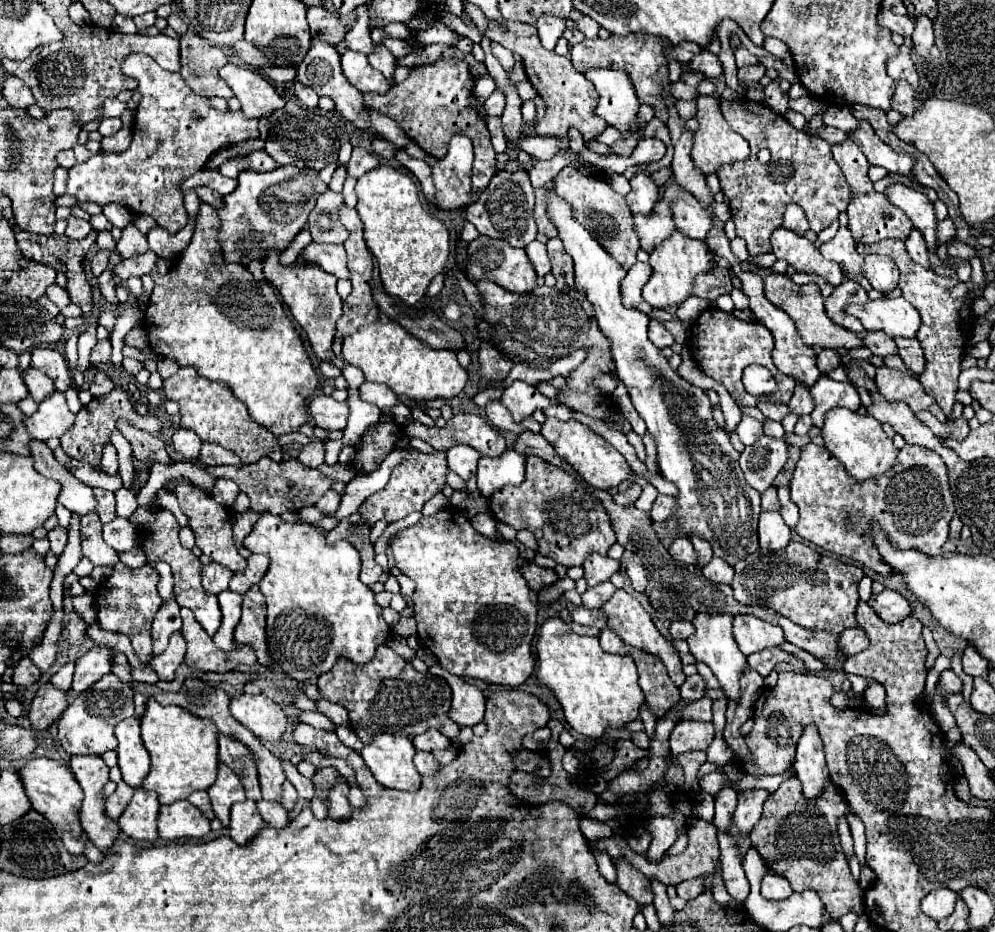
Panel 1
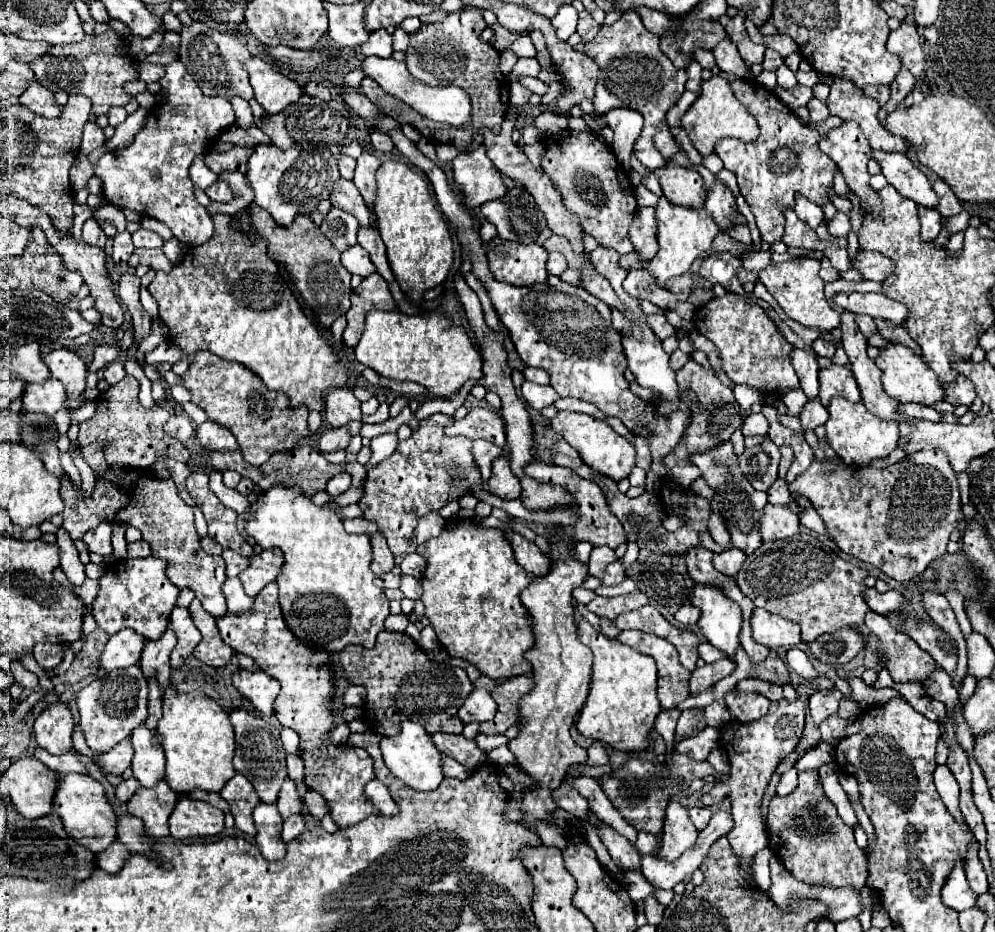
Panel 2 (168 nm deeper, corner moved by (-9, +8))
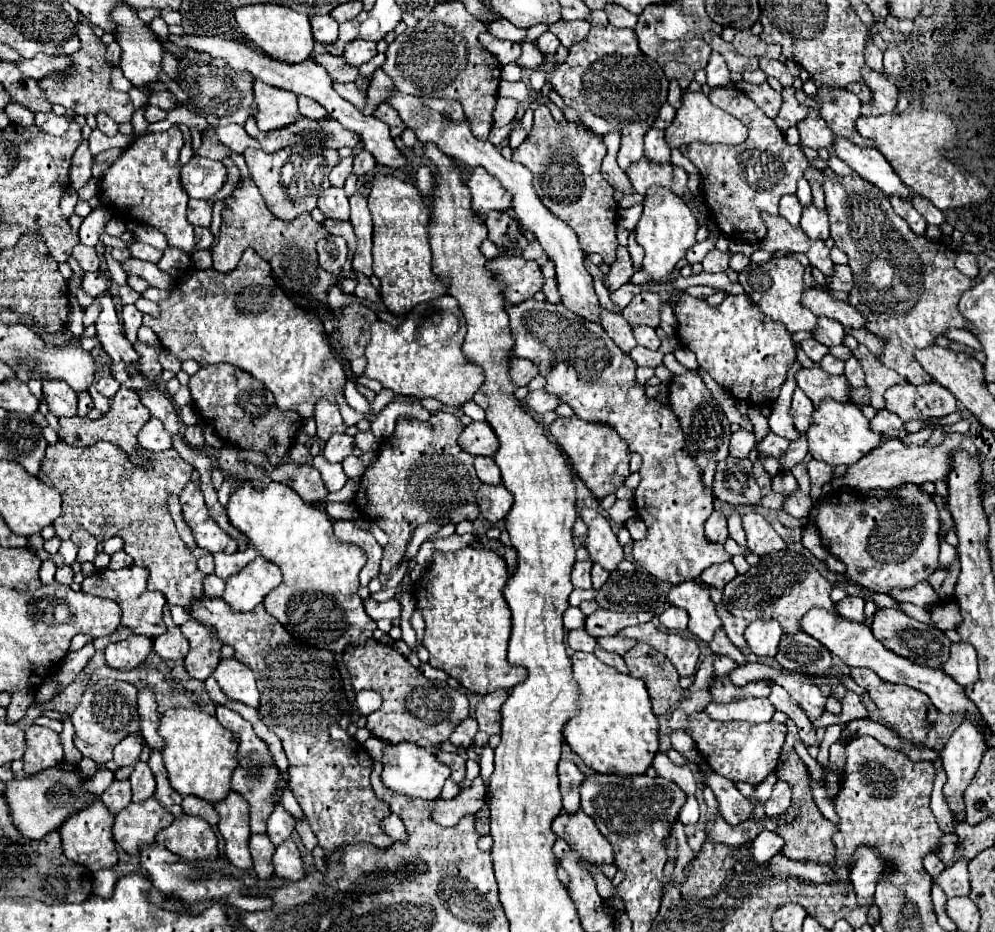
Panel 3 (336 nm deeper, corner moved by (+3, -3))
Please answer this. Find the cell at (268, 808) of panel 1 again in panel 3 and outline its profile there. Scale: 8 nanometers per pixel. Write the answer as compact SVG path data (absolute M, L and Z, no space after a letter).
M290 837L288 841L280 843L274 853L274 871L282 879L298 881L304 877L304 867L302 867L302 857L298 853L298 847L294 839Z

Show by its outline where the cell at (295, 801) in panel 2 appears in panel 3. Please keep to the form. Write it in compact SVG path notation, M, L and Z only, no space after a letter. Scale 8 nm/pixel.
M278 803L272 811L272 815L268 817L268 831L266 833L268 833L270 841L274 845L280 845L284 839L288 839L292 835L294 823L296 823L296 819L288 811L284 811L284 807Z

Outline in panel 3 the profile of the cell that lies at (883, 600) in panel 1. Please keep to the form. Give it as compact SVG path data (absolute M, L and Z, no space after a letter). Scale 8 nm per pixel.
M846 597L836 605L838 605L836 607L838 615L842 615L846 619L852 619L852 621L858 621L858 623L866 621L866 617L864 617L864 599L862 597Z

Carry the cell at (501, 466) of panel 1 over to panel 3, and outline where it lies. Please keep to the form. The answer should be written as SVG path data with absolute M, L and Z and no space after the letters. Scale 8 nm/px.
M498 483L498 485L480 485L476 501L480 505L484 519L496 523L506 517L506 513L514 503L514 497L512 493L508 493L508 489L502 483Z

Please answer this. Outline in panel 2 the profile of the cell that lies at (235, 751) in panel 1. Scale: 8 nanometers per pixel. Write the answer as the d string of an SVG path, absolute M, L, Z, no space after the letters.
M236 708L230 712L230 722L236 732L236 756L234 756L234 768L236 772L244 774L252 786L256 788L262 802L276 802L280 786L284 778L288 776L286 770L286 750L280 742L278 730L264 718L250 714L244 708Z

